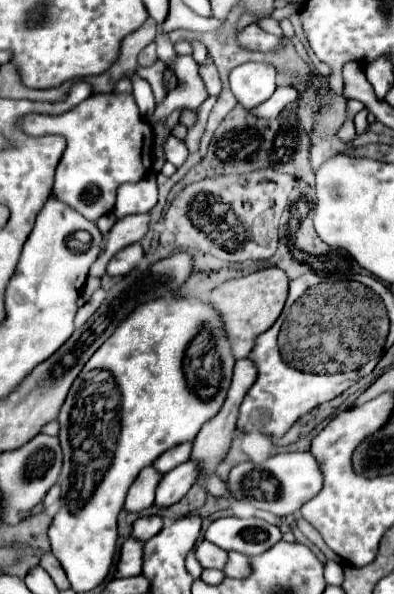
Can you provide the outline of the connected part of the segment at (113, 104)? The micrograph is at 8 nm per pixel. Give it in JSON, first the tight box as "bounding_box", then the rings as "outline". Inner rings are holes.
{"bounding_box":[21,93,155,221],"outline":[[[131,93],[91,95],[83,103],[79,103],[77,107],[73,107],[71,111],[63,115],[57,115],[57,117],[29,115],[27,119],[21,119],[21,121],[23,121],[21,129],[27,133],[59,133],[67,139],[67,149],[55,171],[53,195],[57,195],[61,201],[71,205],[75,211],[79,211],[89,221],[97,221],[101,215],[113,211],[117,187],[129,181],[141,181],[153,165],[155,133],[153,127],[147,121],[143,121],[139,107]]]}

